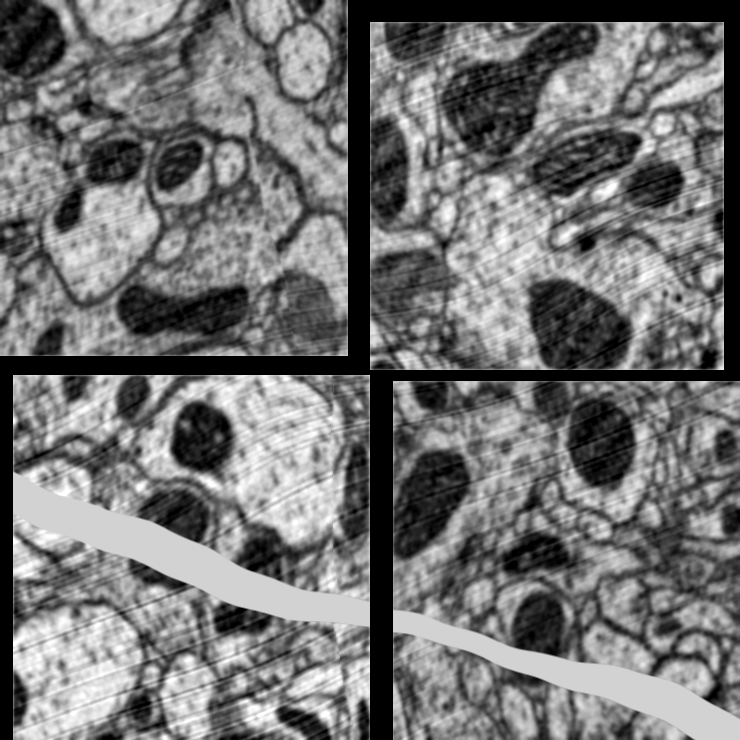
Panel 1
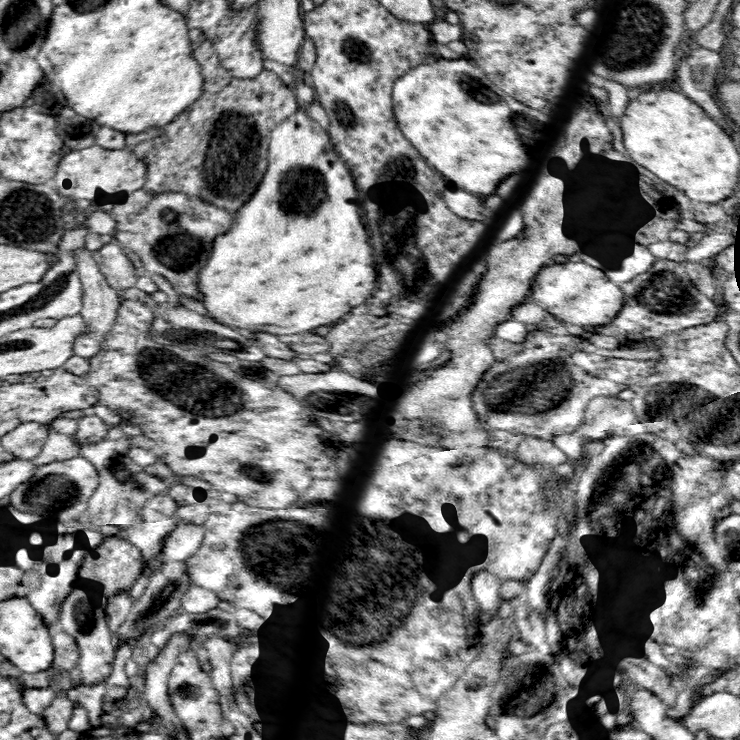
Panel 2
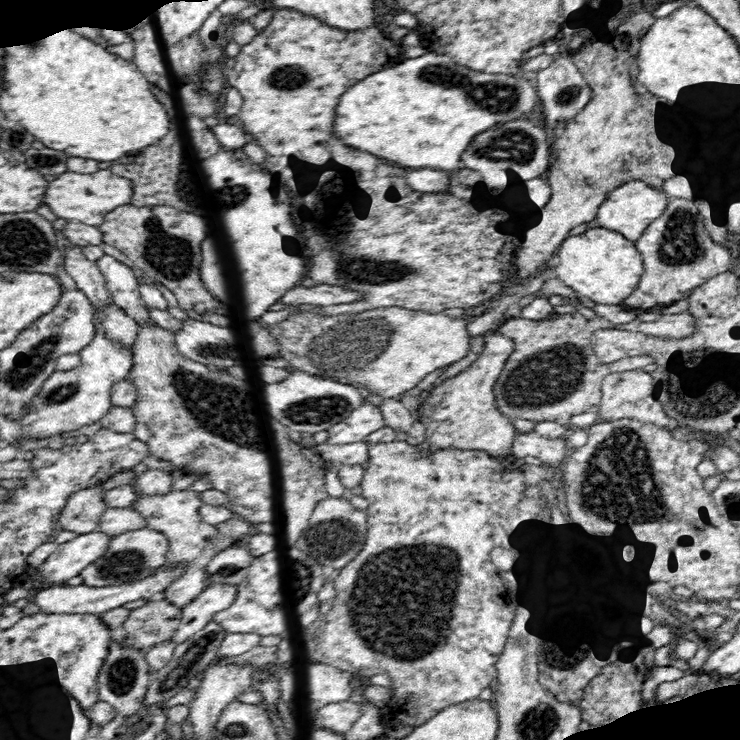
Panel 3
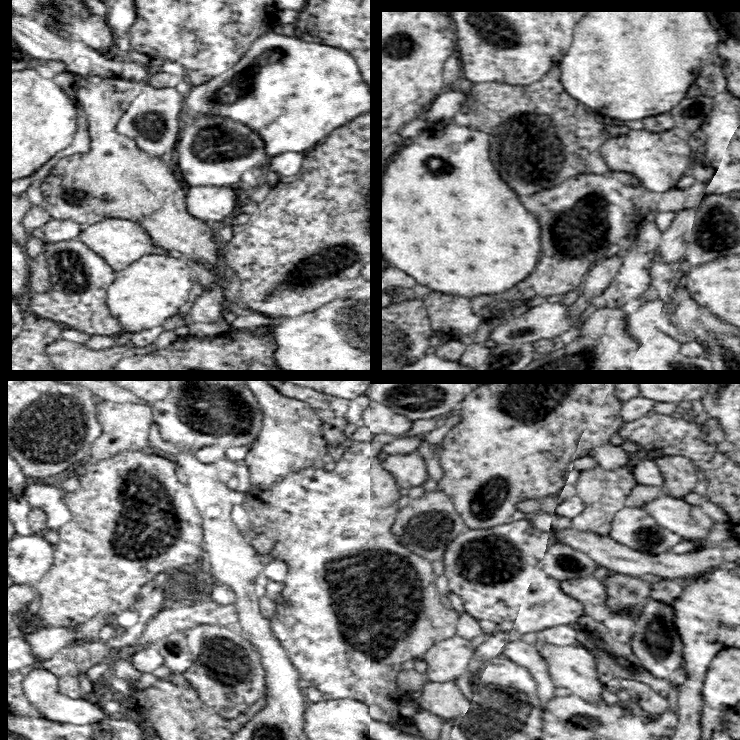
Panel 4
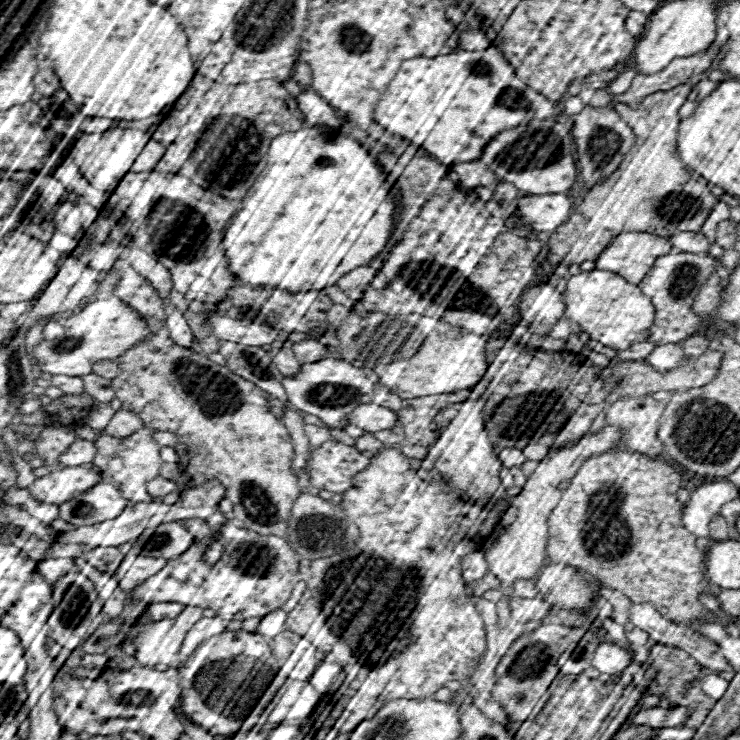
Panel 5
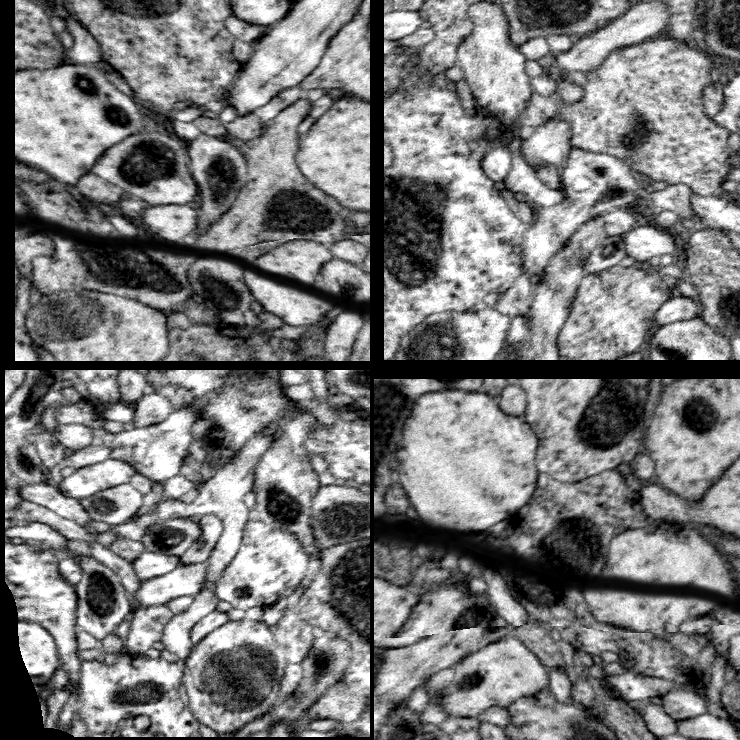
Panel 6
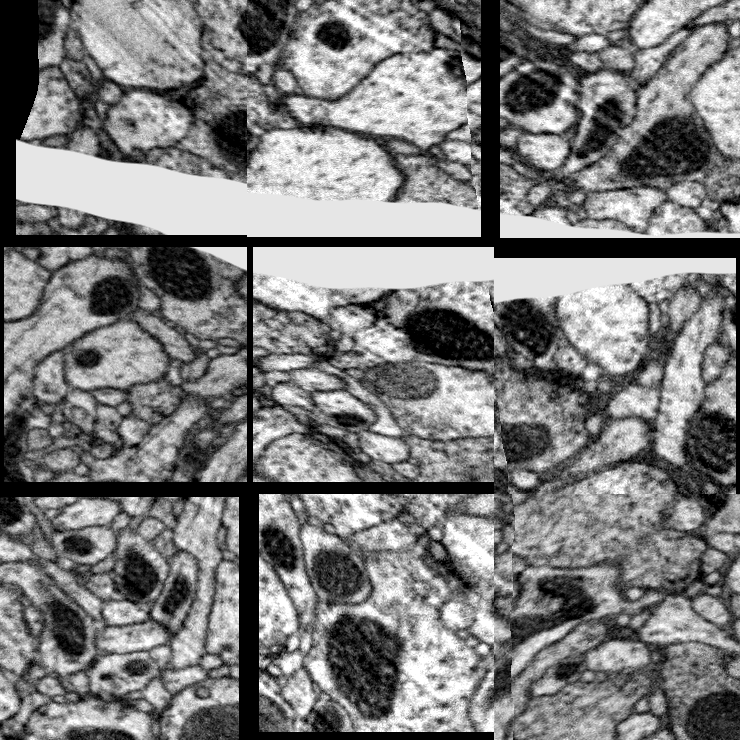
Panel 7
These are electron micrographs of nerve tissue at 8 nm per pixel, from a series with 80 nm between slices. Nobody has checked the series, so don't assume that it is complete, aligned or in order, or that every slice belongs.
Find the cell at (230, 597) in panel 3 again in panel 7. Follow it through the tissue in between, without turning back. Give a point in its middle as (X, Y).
(116, 613)

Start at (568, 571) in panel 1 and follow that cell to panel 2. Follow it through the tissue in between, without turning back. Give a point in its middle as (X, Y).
(114, 518)

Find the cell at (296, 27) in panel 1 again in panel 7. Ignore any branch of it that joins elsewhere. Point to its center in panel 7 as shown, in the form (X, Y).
(599, 314)

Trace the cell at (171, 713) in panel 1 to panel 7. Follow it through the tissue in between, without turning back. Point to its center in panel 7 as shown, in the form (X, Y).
(143, 121)

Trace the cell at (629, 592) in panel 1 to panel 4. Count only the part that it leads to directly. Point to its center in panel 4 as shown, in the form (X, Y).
(624, 593)

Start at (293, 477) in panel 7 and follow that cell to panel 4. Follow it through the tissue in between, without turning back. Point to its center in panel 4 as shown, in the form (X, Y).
(409, 471)

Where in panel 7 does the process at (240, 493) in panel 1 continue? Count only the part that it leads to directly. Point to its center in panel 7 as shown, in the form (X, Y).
(313, 176)

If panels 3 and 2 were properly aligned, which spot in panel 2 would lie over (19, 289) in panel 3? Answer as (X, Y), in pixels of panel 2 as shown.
(14, 262)

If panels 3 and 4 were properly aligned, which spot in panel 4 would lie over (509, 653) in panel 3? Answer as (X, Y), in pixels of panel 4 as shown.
(287, 662)

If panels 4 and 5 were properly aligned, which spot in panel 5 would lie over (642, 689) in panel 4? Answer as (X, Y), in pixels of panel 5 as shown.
(90, 664)

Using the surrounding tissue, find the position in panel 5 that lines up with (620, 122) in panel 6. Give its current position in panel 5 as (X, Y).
(590, 528)

